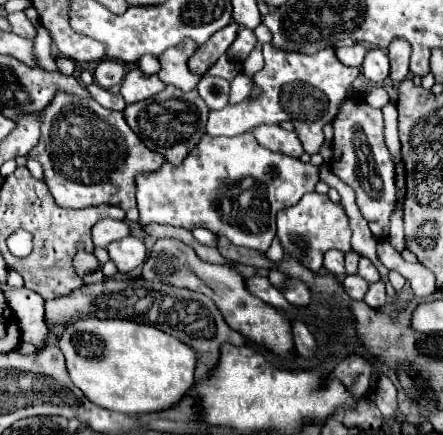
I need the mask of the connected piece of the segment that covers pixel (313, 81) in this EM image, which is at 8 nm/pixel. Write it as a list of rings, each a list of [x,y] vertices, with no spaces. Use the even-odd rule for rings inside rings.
[[[264,43],[262,53],[264,53],[264,69],[254,75],[258,87],[262,89],[260,99],[242,101],[240,105],[226,105],[220,111],[210,111],[206,133],[212,137],[220,135],[232,137],[246,133],[256,125],[292,121],[304,151],[310,155],[318,153],[324,143],[322,127],[336,117],[338,105],[346,97],[348,87],[358,77],[360,69],[342,65],[334,49],[322,49],[318,53],[304,55],[304,53],[288,53],[284,49],[272,47],[272,43]]]

